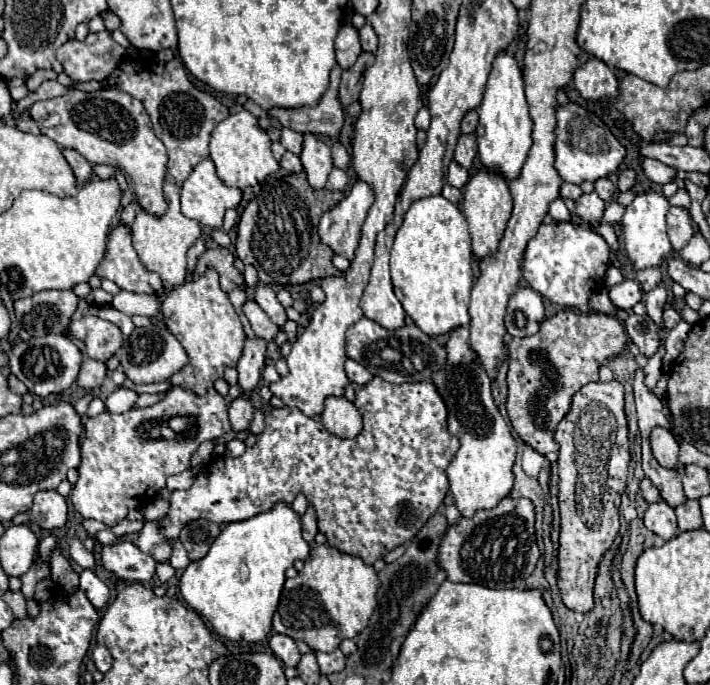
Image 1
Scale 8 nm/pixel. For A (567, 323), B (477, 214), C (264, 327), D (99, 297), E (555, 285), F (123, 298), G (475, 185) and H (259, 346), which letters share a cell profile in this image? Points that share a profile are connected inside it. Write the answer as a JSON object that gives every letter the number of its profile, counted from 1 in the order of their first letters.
{"A":1,"B":2,"C":3,"D":4,"E":5,"F":6,"G":2,"H":7}

